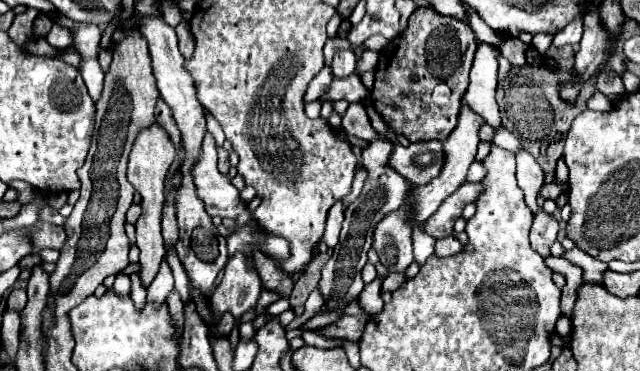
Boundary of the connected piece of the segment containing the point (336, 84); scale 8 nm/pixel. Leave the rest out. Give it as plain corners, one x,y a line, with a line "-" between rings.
350,75
346,79
332,79
330,89
320,97
322,103
324,101
340,101
340,99
346,99
346,101
368,99
368,101
372,101
368,89
364,89
358,75

